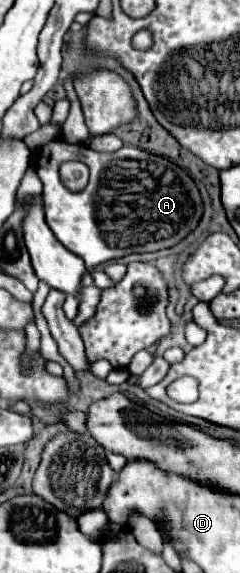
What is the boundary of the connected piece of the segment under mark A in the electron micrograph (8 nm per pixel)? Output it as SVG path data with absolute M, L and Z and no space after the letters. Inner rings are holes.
M53 139L39 149L35 169L39 179L43 181L43 203L47 225L71 253L79 255L85 261L85 267L89 271L99 263L119 259L129 253L151 253L169 249L179 241L183 241L191 231L195 231L203 217L203 201L195 181L169 159L153 155L133 145L123 145L115 153L99 153L85 147L83 143L71 145L65 139ZM71 159L87 163L91 169L89 185L81 193L69 191L67 187L63 187L59 179L59 165Z

